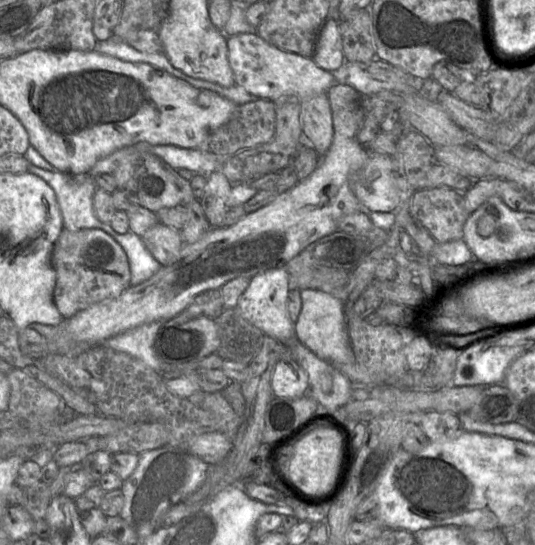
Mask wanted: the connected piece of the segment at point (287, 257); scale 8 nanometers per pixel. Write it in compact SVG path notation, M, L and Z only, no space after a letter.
M345 82L335 83L327 91L331 106L334 137L327 153L321 156L317 168L304 180L292 188L279 193L266 206L247 213L235 224L228 227L212 227L198 241L184 243L177 261L161 268L149 279L129 286L119 296L95 303L79 311L71 318L57 325L57 336L46 340L30 326L23 330L23 338L31 344L47 345L48 353L66 353L76 343L99 343L142 324L153 321L167 321L180 313L198 294L218 289L228 281L238 277L252 278L269 269L286 267L287 263L302 252L308 245L338 230L338 221L345 215L362 210L362 206L353 192L353 184L368 160L368 150L359 143L357 134L364 121L364 112L360 105L361 95Z

